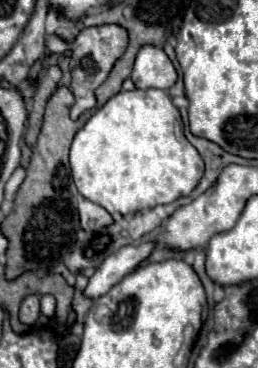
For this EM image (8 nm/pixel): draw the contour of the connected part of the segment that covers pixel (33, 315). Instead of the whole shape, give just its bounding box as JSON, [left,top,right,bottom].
[19,296,41,326]

